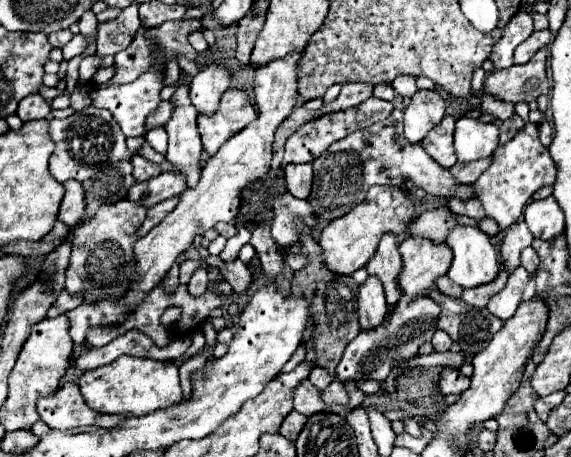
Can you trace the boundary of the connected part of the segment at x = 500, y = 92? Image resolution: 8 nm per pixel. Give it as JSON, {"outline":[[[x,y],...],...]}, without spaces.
{"outline":[[[546,50],[536,52],[532,60],[522,66],[510,66],[488,74],[484,94],[498,96],[502,102],[532,102],[542,94],[550,94],[546,78]]]}

